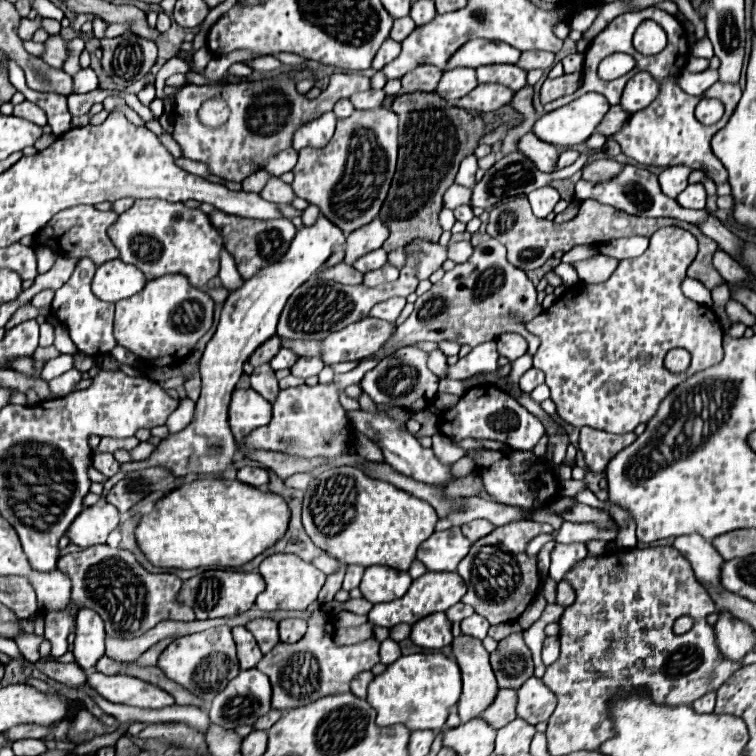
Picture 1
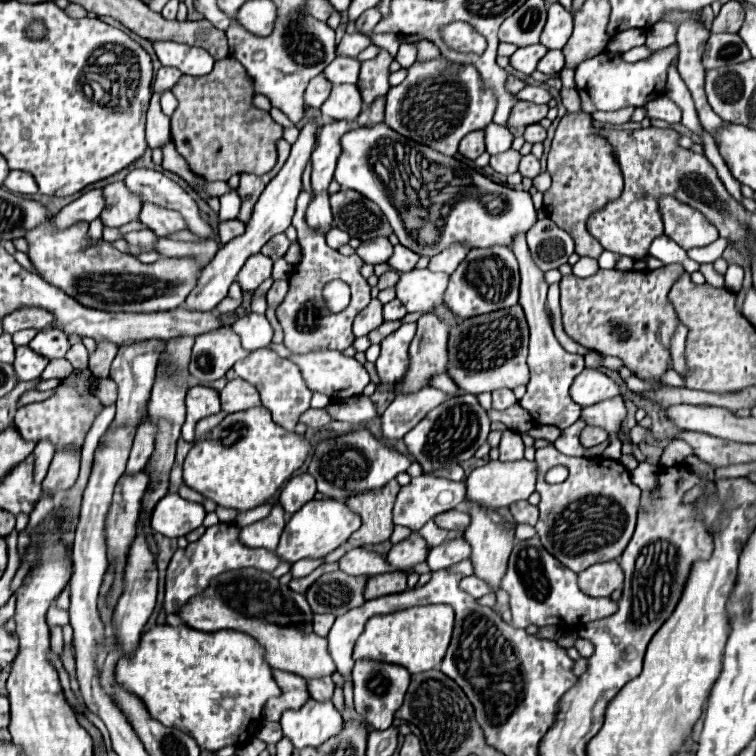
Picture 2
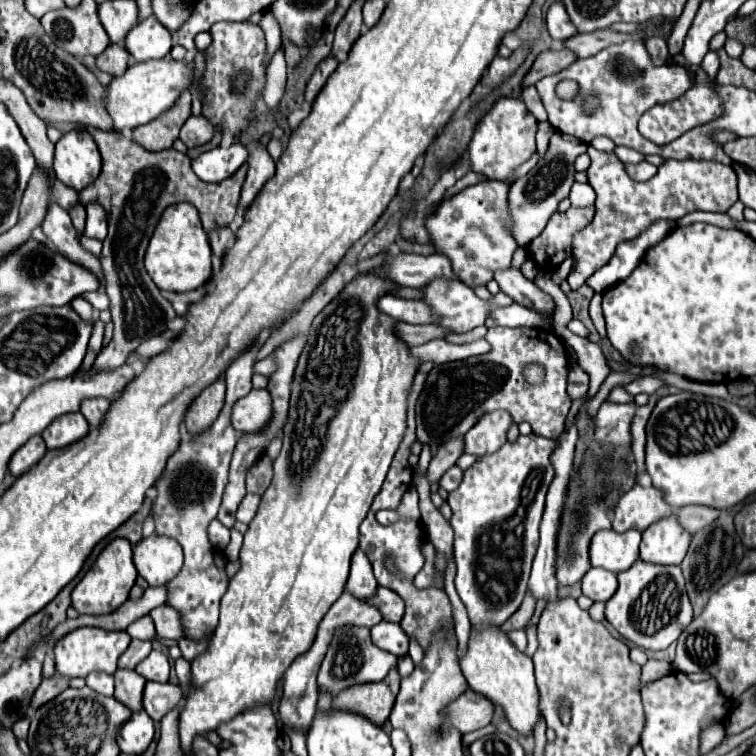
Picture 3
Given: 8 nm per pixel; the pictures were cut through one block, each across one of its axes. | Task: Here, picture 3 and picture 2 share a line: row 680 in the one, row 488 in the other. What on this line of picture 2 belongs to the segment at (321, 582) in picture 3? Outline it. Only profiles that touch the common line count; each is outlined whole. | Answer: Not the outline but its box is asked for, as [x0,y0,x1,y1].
[184,408,310,510]

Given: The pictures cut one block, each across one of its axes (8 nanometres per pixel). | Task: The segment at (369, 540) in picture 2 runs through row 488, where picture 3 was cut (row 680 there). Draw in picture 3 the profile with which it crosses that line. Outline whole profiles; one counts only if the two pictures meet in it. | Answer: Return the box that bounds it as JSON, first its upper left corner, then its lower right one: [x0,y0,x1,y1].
[332,666,400,726]

